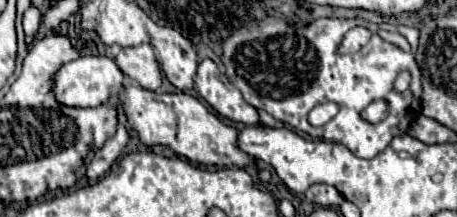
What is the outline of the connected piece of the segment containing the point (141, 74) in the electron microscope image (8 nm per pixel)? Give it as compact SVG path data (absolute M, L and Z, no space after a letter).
M144 43L138 47L126 47L116 57L118 67L124 75L138 81L140 87L148 91L156 91L162 85L162 69L158 63L158 57L154 53L154 47Z

